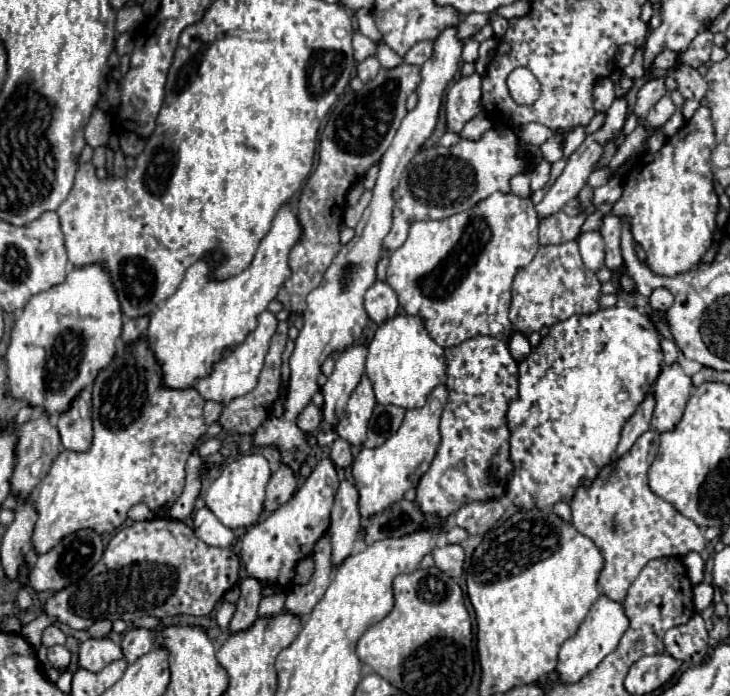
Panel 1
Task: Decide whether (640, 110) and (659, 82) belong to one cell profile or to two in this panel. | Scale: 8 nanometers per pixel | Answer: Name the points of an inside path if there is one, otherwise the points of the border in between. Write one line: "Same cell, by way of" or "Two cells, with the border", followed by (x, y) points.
Same cell, by way of (649, 89)

